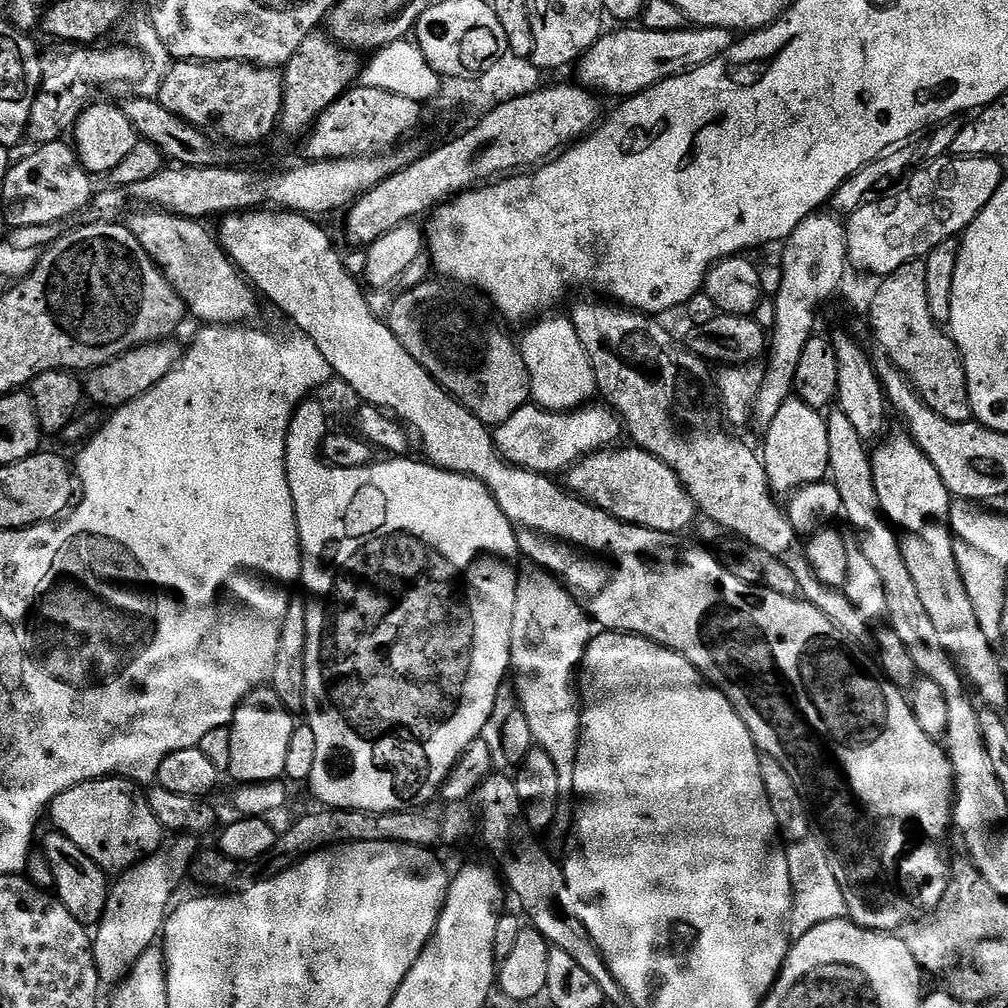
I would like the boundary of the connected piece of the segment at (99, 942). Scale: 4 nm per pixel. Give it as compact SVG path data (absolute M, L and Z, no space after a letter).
M180 834L173 840L176 841L172 845L169 843L161 847L160 851L153 852L148 859L119 873L111 885L106 910L95 929L92 941L94 962L98 966L101 985L121 984L138 962L138 958L142 958L142 954L146 954L146 950L161 939L164 922L168 919L170 905L173 903L172 895L179 890L180 883L186 880L188 868L198 851L195 836Z

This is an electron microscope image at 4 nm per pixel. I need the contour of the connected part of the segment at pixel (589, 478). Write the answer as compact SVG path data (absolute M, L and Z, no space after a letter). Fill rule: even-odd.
M635 446L620 447L604 447L581 457L567 469L567 491L580 497L587 504L593 504L595 508L601 508L606 515L612 516L624 524L637 524L639 528L649 528L655 532L684 534L680 532L686 531L695 520L698 520L698 509L688 491L682 486L678 474L674 474L674 470L670 470L670 466L666 466L666 462L654 458L654 454L650 454L646 450Z

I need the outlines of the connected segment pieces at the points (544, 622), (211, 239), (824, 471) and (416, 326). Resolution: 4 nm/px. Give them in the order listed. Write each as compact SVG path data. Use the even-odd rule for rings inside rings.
M535 566L519 573L516 581L516 597L514 598L514 630L512 631L512 666L511 675L516 675L516 692L511 683L505 682L498 690L498 698L494 702L494 710L484 727L483 740L490 746L493 754L500 752L502 746L502 726L506 726L506 718L514 711L522 711L530 721L530 730L536 739L535 747L546 750L554 762L554 770L558 770L558 786L560 787L560 801L558 814L552 824L551 831L564 836L574 828L574 762L578 758L580 745L580 714L581 705L578 703L578 692L574 685L578 680L578 669L581 667L584 652L594 635L594 622L584 613L582 606L578 606L576 599L569 594L561 581L551 572Z
M147 209L140 210L128 221L128 227L138 238L139 245L146 250L147 254L162 269L172 288L183 300L187 311L200 320L199 323L210 324L244 324L247 323L255 310L257 293L252 286L242 277L240 270L231 261L228 254L221 247L219 241L204 228L201 221L186 219L184 216L167 213L163 210Z
M799 398L782 402L782 410L774 414L774 422L763 433L762 459L766 478L773 493L791 494L807 484L817 484L829 475L830 438L828 421L818 410L806 406Z
M435 279L436 280L428 280L425 284L418 284L419 282L413 283L413 288L406 289L400 297L397 295L395 299L393 299L392 305L386 313L388 328L403 342L408 353L466 410L473 412L473 414L486 425L497 426L502 424L506 422L511 415L514 415L519 408L527 405L532 394L530 390L530 374L526 370L526 362L520 353L519 343L517 343L515 339L512 341L498 325L492 324L491 316L494 316L494 309L491 303L489 303L479 291L466 290L465 285L458 284L455 280Z

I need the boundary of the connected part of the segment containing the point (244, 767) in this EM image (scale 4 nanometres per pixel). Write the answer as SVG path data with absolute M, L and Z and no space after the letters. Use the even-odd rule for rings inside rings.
M271 686L254 689L238 706L230 725L232 733L230 734L230 766L227 775L233 776L237 785L281 779L286 770L286 754L290 747L290 737L293 736L297 723L297 717L288 712L286 706L282 706L282 702L278 702L278 694L274 694Z

